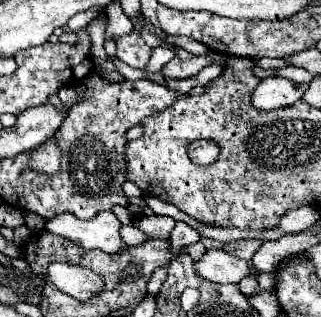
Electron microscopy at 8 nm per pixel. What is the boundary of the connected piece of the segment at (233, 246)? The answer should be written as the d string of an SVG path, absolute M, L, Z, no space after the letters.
M242 239L242 241L232 241L232 243L228 243L228 245L224 247L224 251L232 253L232 255L240 255L240 259L244 259L244 261L250 263L252 255L258 251L258 247L260 247L262 243L264 243L262 239Z

